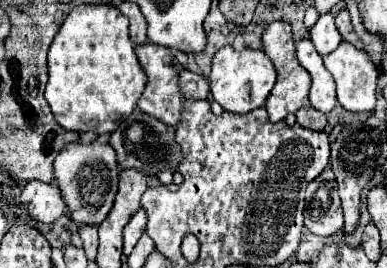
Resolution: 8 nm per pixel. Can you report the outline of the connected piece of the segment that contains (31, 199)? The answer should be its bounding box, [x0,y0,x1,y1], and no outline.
[20,180,66,224]

